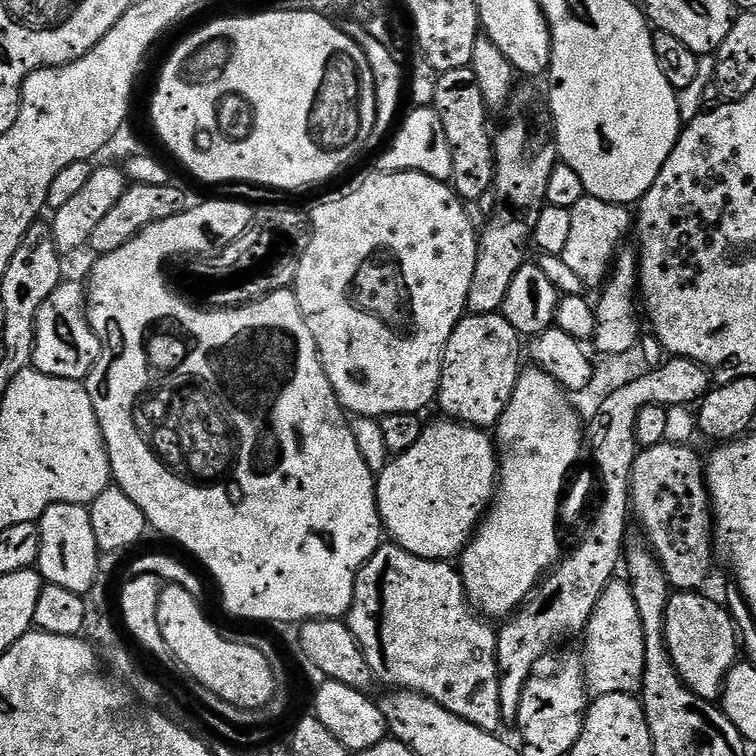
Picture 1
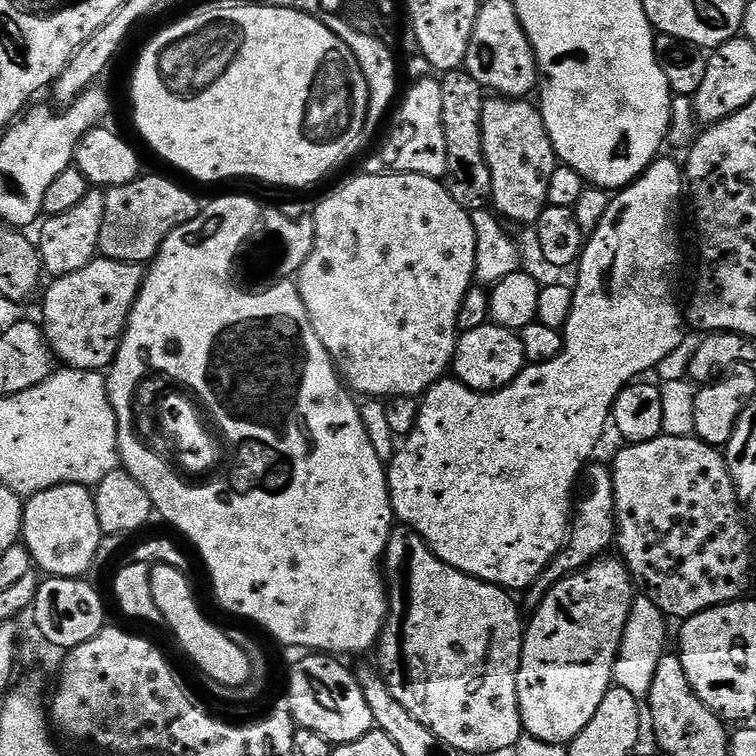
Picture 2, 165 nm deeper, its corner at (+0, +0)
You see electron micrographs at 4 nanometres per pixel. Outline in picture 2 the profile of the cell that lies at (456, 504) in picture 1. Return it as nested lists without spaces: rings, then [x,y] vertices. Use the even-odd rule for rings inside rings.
[[[658,158],[656,161],[651,164],[651,166],[646,169],[643,174],[637,178],[632,184],[628,184],[624,188],[619,189],[609,199],[608,209],[606,210],[606,214],[602,214],[602,222],[598,222],[598,226],[593,232],[587,237],[586,243],[584,245],[583,252],[580,253],[580,259],[578,261],[578,267],[575,269],[576,272],[576,284],[574,283],[574,287],[572,288],[572,305],[570,306],[570,318],[567,322],[564,323],[562,329],[562,335],[564,338],[564,349],[560,351],[554,358],[550,358],[546,362],[542,362],[541,364],[528,364],[522,369],[522,371],[518,374],[518,378],[514,378],[514,382],[512,384],[506,385],[505,388],[498,389],[497,392],[475,392],[474,389],[466,387],[466,385],[455,378],[441,378],[436,381],[435,384],[432,385],[431,388],[428,389],[427,392],[424,393],[422,399],[420,400],[420,409],[418,410],[418,422],[414,426],[414,430],[409,434],[409,436],[397,447],[390,463],[387,465],[386,471],[388,474],[388,493],[390,494],[390,498],[392,499],[392,514],[393,517],[403,527],[412,528],[417,532],[417,534],[424,539],[425,542],[428,543],[429,548],[431,548],[434,555],[438,557],[442,562],[446,562],[446,566],[454,566],[454,570],[458,570],[462,574],[466,574],[467,576],[473,576],[474,578],[478,578],[479,580],[485,580],[487,584],[496,584],[500,588],[505,590],[513,590],[512,588],[520,588],[520,590],[527,590],[533,582],[539,578],[543,572],[547,570],[550,566],[550,562],[553,558],[556,557],[559,552],[564,549],[564,542],[568,538],[568,533],[570,531],[570,517],[574,512],[574,492],[572,496],[572,487],[577,487],[578,481],[581,479],[582,473],[586,467],[586,465],[593,459],[592,456],[596,452],[596,447],[600,444],[600,439],[604,436],[604,427],[607,429],[610,424],[610,417],[612,414],[612,404],[616,401],[616,396],[619,394],[623,388],[627,388],[629,384],[633,383],[637,378],[643,377],[640,376],[643,372],[651,373],[660,362],[672,350],[679,346],[680,343],[683,342],[684,337],[686,335],[686,320],[682,315],[682,308],[676,305],[676,292],[672,289],[672,279],[676,276],[676,271],[680,268],[680,244],[676,241],[676,224],[672,221],[672,215],[676,212],[676,199],[679,196],[683,197],[686,192],[686,181],[684,178],[684,174],[679,163],[675,164],[672,160],[664,160],[665,158]]]

